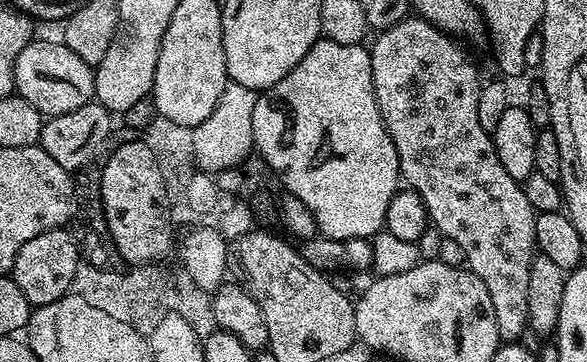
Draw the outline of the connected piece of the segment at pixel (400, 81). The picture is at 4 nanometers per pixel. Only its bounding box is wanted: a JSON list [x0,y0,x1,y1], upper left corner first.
[369,16,537,344]

